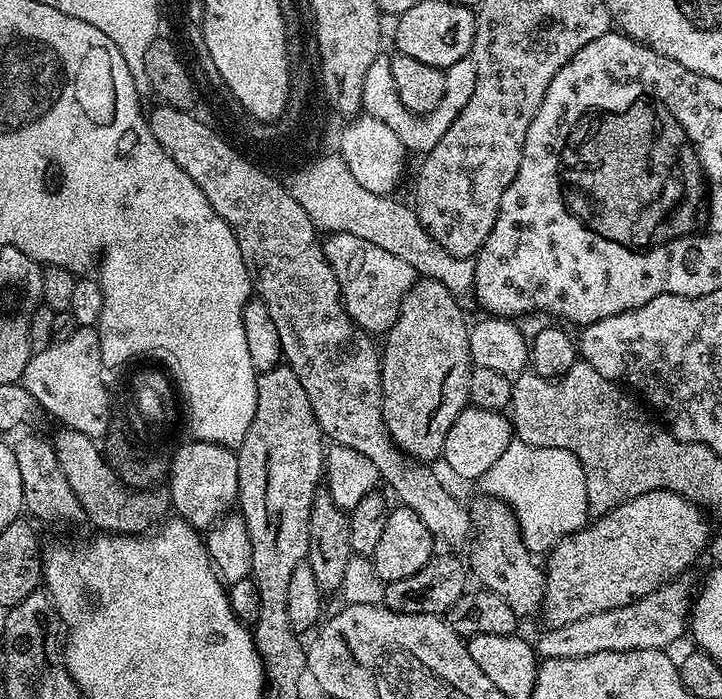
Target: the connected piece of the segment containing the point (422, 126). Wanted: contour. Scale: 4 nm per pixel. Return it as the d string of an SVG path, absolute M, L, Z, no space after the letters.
M382 54L374 58L374 63L370 65L370 71L366 74L366 83L362 86L363 111L367 115L378 118L378 122L384 123L390 130L394 130L394 134L398 134L398 142L402 142L402 146L409 153L427 154L430 150L434 150L434 146L438 146L442 134L450 130L454 118L462 114L462 106L470 102L470 94L474 94L474 86L478 82L476 67L470 58L454 62L446 71L448 81L442 102L438 102L438 106L429 112L423 114L412 112L402 104L402 98L398 98L398 90L394 86L391 59Z

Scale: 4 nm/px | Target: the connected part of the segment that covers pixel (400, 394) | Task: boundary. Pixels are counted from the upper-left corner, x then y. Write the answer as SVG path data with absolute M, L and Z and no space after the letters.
M420 278L406 294L394 326L383 337L380 358L380 398L384 406L384 421L392 442L406 456L421 462L441 459L446 434L454 426L454 418L468 404L468 376L473 370L468 352L469 321L464 321L458 296L442 282Z

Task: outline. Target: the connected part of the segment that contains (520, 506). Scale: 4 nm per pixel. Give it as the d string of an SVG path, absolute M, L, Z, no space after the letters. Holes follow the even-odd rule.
M513 439L502 454L502 466L495 464L483 476L482 485L489 497L503 502L520 524L524 545L533 554L547 554L563 536L584 527L590 520L582 466L574 454L561 448L535 448ZM515 460L528 460L515 464Z

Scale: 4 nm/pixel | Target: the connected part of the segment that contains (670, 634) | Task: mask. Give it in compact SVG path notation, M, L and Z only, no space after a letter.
M673 578L666 584L660 585L659 588L655 588L650 594L646 594L642 598L637 600L631 600L626 606L618 606L614 610L602 610L598 614L590 614L586 618L578 618L578 622L570 622L566 626L561 628L548 628L544 630L537 640L534 640L534 649L537 657L543 658L544 660L565 660L566 658L586 658L590 654L600 654L602 652L629 652L630 650L650 650L651 648L659 648L661 650L671 649L671 644L679 638L680 635L685 635L686 629L690 624L690 609L694 599L694 588L684 581L684 578Z

